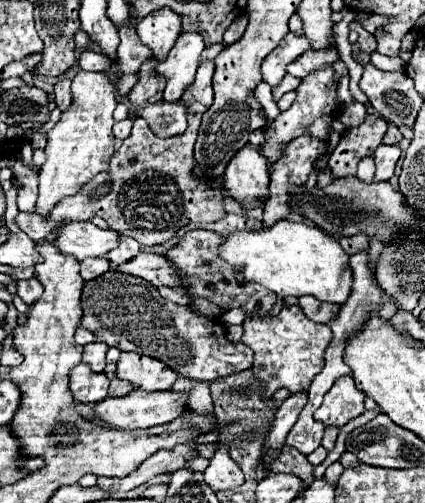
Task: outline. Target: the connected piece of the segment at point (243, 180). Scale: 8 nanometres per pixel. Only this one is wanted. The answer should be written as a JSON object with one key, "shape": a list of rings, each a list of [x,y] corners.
{"shape":[[[246,144],[232,156],[224,172],[228,194],[240,202],[242,208],[254,208],[266,200],[268,192],[268,164],[260,148]]]}

